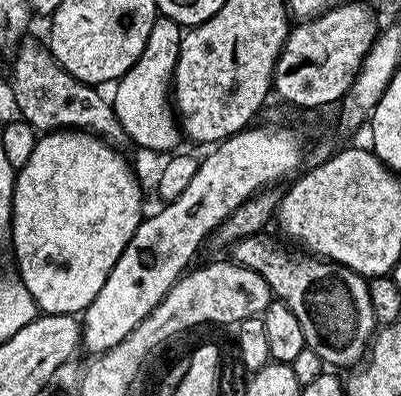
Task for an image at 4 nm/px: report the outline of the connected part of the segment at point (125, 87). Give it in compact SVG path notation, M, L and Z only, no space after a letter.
M157 16L151 27L151 35L147 35L147 47L143 47L143 55L135 59L133 66L116 82L114 89L117 90L111 93L113 110L119 123L123 123L126 138L130 142L134 141L139 148L150 149L153 153L168 154L183 141L183 130L171 96L182 36L182 26L170 17Z

